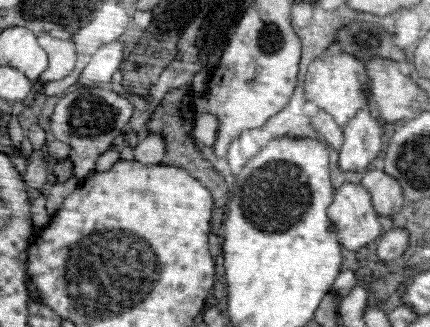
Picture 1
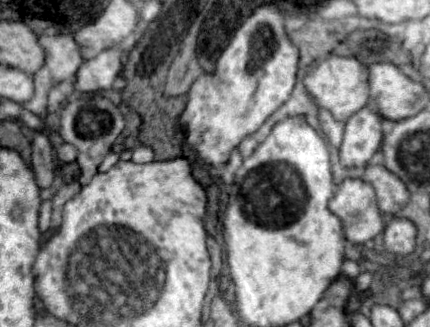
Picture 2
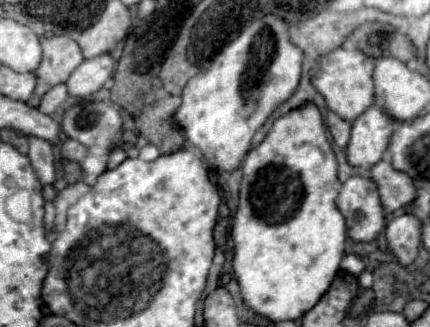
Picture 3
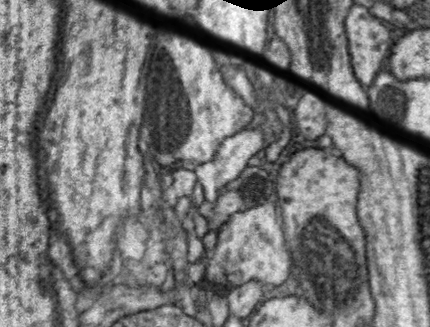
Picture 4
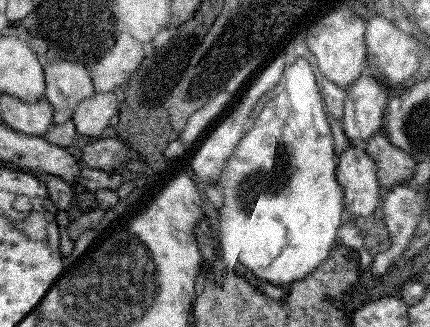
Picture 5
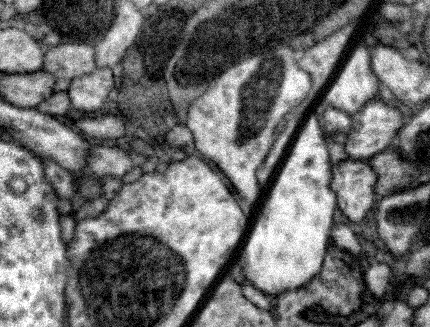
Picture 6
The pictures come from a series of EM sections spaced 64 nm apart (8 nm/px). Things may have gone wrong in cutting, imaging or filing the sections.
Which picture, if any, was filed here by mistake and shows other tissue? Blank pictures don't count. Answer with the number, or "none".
4

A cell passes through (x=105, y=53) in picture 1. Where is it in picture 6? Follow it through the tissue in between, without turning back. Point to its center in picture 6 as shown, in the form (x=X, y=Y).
(x=89, y=93)

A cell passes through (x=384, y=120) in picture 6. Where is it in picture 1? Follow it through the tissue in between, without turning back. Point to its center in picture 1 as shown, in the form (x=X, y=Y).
(x=363, y=141)

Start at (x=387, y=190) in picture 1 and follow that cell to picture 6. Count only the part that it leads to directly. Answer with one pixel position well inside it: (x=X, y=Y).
(x=395, y=175)

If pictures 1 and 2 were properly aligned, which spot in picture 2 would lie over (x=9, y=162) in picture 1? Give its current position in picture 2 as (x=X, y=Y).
(x=13, y=164)

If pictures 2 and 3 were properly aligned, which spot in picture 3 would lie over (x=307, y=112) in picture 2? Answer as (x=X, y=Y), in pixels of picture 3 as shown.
(x=310, y=113)

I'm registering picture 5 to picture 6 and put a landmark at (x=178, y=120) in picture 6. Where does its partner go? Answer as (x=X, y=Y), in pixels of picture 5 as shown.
(x=172, y=138)

